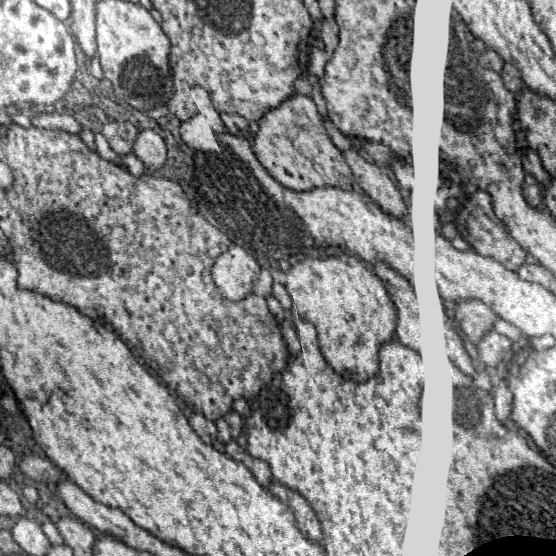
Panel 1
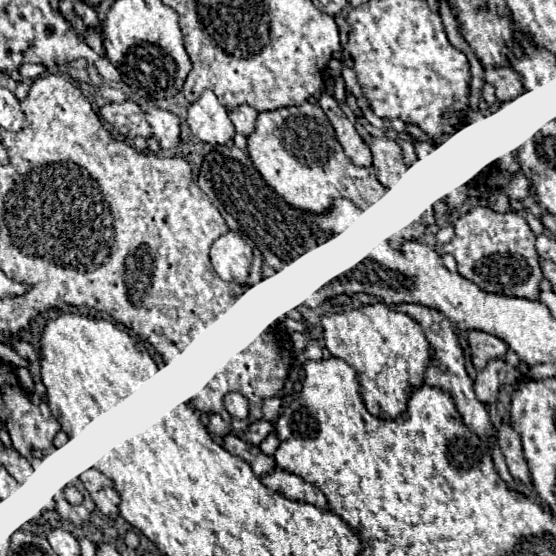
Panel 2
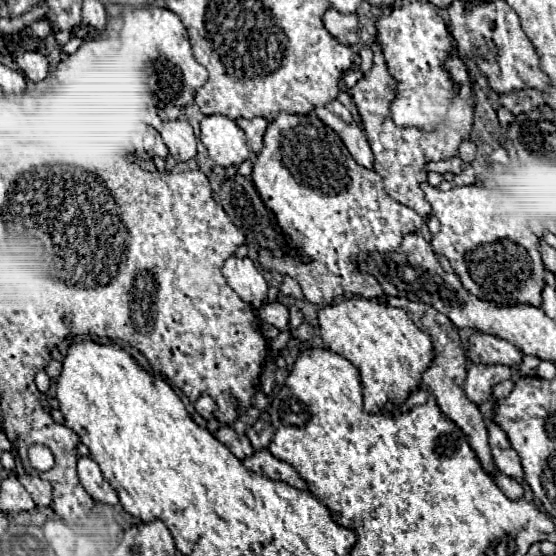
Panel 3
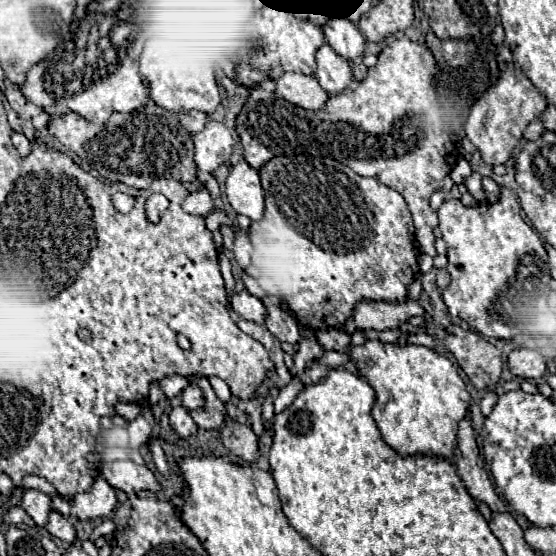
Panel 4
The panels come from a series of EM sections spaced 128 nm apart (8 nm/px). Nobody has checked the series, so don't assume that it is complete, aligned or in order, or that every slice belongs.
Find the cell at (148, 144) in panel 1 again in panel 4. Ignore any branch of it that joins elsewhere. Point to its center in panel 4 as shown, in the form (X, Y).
(212, 147)

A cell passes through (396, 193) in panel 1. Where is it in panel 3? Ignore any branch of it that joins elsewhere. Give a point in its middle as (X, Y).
(336, 115)

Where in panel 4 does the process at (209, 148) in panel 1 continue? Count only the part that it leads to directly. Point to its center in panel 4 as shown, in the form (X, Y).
(244, 190)

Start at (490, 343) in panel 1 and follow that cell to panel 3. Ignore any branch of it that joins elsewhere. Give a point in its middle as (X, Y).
(482, 378)

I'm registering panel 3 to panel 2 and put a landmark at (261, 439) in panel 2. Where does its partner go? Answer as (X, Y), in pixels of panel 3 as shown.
(251, 426)

